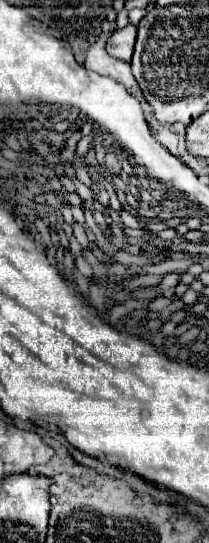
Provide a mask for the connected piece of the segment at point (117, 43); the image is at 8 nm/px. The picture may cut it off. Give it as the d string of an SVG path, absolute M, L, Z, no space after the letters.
M127 24L125 28L115 30L115 32L111 34L111 38L107 40L107 52L109 52L113 58L119 58L119 60L129 62L131 56L133 56L135 38L137 38L137 26Z

